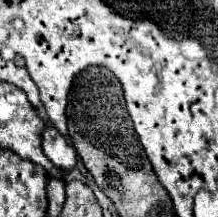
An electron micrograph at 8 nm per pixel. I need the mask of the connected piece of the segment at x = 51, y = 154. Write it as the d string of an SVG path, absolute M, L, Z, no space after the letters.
M45 127L45 131L43 131L43 151L63 171L75 167L75 163L77 163L75 149L69 145L69 141L55 127Z

